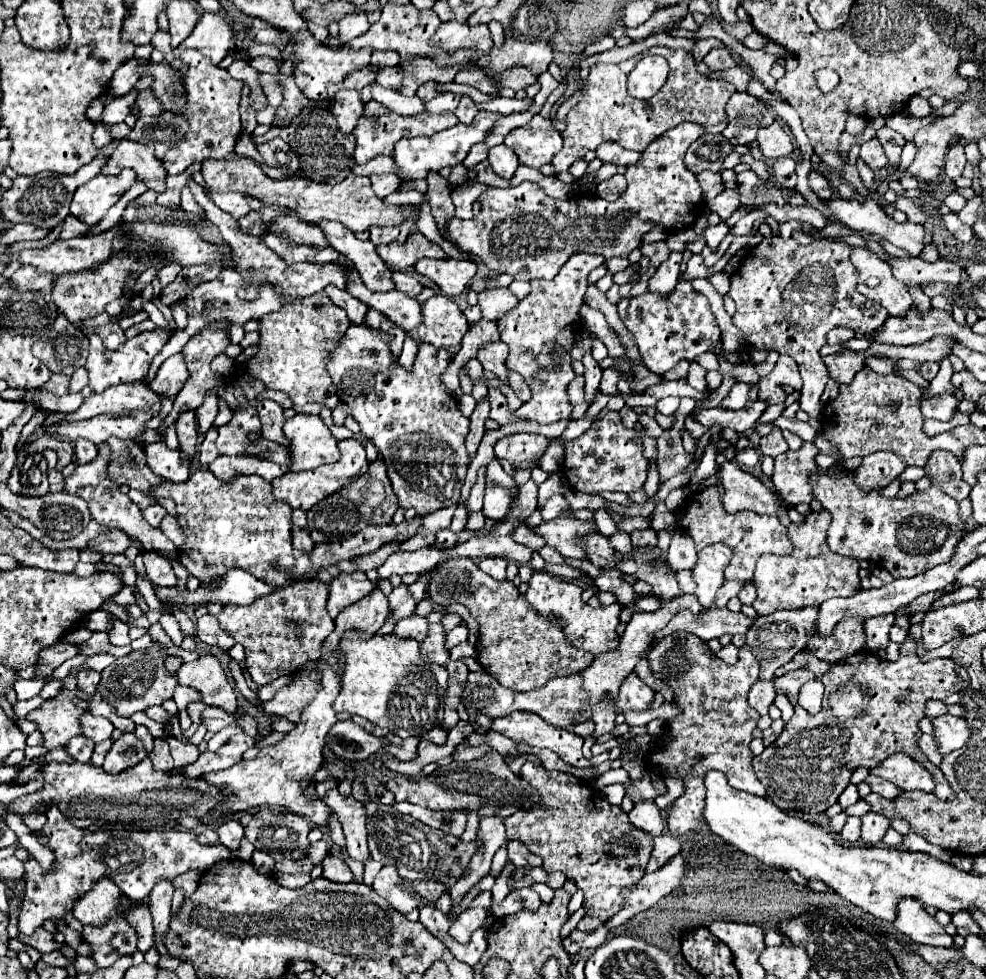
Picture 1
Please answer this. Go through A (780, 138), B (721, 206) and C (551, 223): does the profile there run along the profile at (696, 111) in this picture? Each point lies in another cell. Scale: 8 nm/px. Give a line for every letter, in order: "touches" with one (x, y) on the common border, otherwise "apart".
A: apart
B: apart
C: touches (674, 127)

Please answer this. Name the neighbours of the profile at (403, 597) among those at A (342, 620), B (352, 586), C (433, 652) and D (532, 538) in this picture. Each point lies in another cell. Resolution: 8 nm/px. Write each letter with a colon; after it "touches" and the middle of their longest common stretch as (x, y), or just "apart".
A: touches (389, 604)
B: apart
C: apart
D: apart

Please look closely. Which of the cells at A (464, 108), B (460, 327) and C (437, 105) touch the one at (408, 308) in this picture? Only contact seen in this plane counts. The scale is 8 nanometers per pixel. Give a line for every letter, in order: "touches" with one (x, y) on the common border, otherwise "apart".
A: apart
B: touches (422, 319)
C: apart

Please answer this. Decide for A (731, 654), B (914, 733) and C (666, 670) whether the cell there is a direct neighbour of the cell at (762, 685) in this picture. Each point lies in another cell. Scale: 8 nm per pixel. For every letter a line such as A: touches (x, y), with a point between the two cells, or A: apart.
A: apart
B: touches (774, 686)
C: touches (748, 700)

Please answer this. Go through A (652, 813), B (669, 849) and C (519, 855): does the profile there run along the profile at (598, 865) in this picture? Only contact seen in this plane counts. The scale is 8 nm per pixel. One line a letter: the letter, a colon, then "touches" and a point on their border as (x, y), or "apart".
A: touches (638, 826)
B: touches (650, 854)
C: touches (529, 849)

